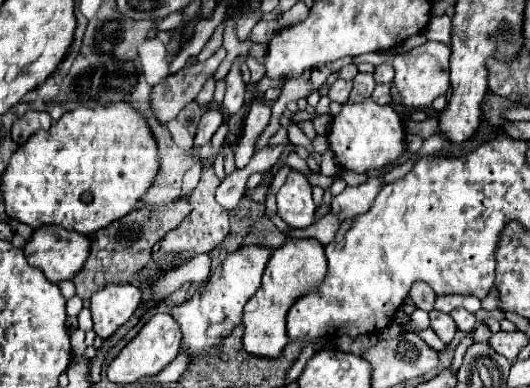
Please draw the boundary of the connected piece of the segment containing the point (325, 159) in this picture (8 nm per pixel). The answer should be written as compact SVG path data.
M328 149L322 155L320 168L320 173L324 176L333 176L340 169L331 150Z

